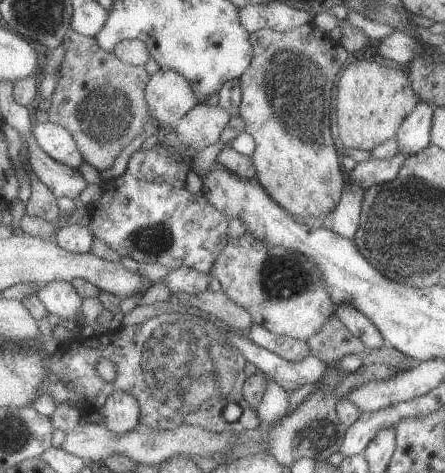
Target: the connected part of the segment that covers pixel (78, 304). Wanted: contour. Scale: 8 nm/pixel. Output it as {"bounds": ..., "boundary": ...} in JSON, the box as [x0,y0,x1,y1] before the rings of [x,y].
{"bounds":[36,281,83,320],"boundary":[[[54,281],[41,284],[36,293],[50,314],[56,313],[70,320],[81,311],[83,298],[70,281]]]}

